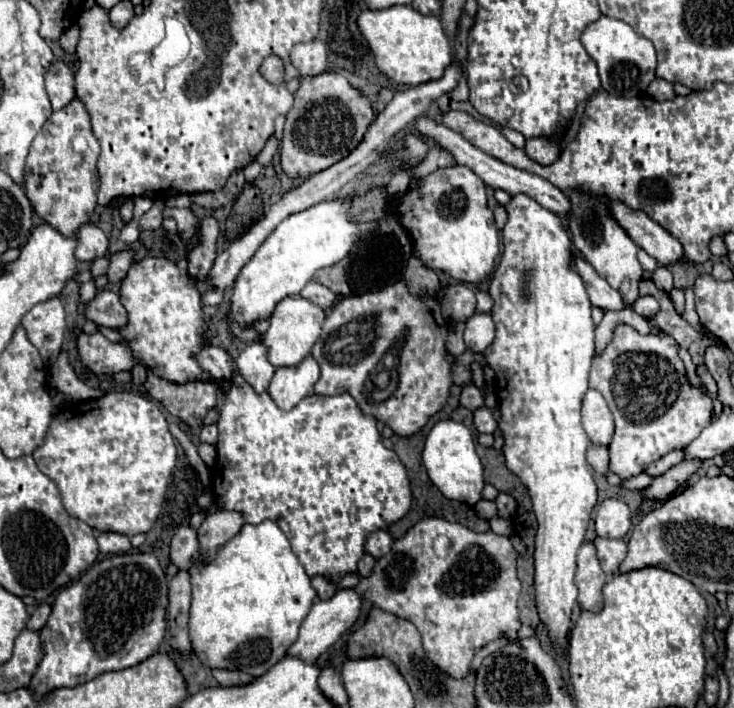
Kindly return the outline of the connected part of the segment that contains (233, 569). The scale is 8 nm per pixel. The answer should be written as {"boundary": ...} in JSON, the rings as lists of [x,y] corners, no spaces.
{"boundary":[[[270,520],[244,524],[210,562],[196,558],[188,574],[192,582],[190,638],[196,658],[208,668],[242,670],[252,676],[262,676],[284,658],[316,596],[288,538]]]}

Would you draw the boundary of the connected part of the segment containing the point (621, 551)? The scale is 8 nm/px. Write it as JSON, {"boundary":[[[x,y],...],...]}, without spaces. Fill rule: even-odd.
{"boundary":[[[594,538],[596,550],[598,550],[598,560],[602,570],[610,576],[618,572],[618,566],[628,554],[628,546],[624,540],[612,540],[612,538]]]}

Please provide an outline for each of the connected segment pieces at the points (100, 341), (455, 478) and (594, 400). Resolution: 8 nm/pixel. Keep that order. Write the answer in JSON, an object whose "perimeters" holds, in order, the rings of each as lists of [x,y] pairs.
{"perimeters":[[[[100,332],[78,336],[78,356],[94,374],[116,374],[120,370],[132,370],[136,364],[134,350],[128,342],[112,342]]],[[[440,420],[432,426],[430,434],[426,436],[426,444],[422,450],[422,464],[442,494],[446,498],[454,498],[460,502],[476,504],[482,498],[482,486],[484,486],[484,476],[482,476],[482,464],[480,458],[474,450],[474,440],[470,430],[454,420]]],[[[588,390],[582,404],[582,424],[592,444],[608,446],[614,434],[614,418],[598,390]]]]}

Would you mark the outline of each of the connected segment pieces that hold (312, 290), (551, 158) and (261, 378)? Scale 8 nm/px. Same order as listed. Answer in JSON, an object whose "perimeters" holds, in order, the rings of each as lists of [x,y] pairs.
{"perimeters":[[[[308,282],[304,286],[304,290],[300,292],[300,296],[306,298],[306,300],[310,300],[310,302],[314,302],[322,310],[330,310],[334,306],[334,302],[338,300],[334,292],[330,292],[326,286],[322,286],[318,282]]],[[[530,138],[524,146],[526,156],[542,166],[550,166],[558,160],[558,144],[548,138]]],[[[254,342],[240,352],[236,360],[236,370],[254,388],[256,394],[262,394],[266,390],[270,378],[276,372],[276,368],[270,366],[266,358],[266,346],[262,346],[260,342]]]]}

